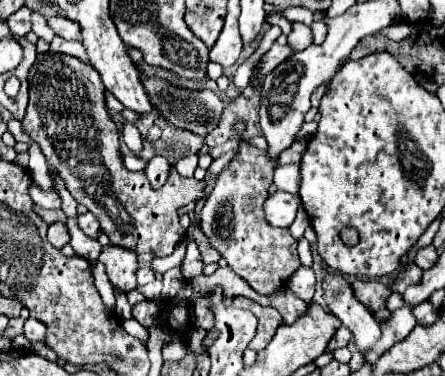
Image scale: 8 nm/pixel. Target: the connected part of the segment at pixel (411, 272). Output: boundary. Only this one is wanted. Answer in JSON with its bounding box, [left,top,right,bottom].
[390,263,422,293]

